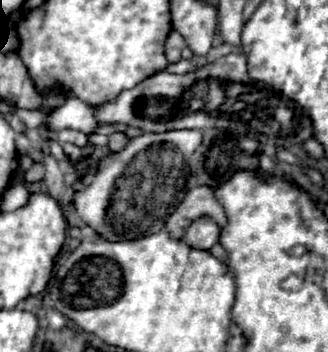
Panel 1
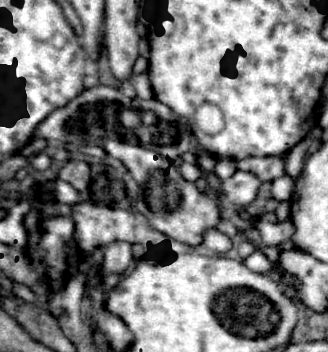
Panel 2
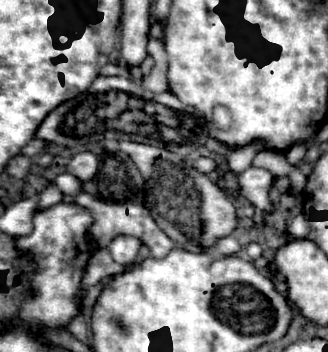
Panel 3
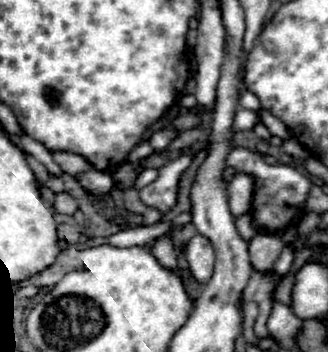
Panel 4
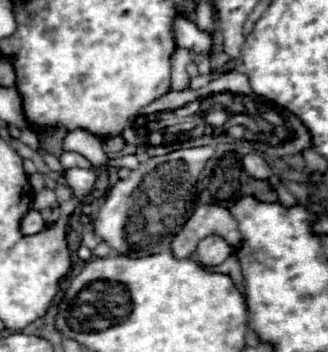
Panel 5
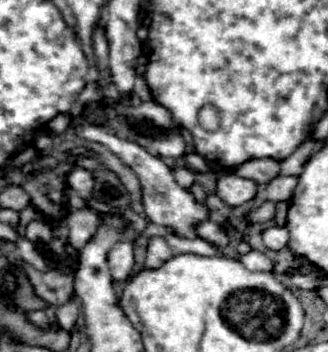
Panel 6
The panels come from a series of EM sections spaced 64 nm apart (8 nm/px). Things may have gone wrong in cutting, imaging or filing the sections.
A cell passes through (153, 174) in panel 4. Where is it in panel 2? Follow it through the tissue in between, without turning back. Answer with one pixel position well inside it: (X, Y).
(191, 172)

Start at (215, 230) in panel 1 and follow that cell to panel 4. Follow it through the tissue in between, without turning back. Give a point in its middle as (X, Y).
(201, 256)

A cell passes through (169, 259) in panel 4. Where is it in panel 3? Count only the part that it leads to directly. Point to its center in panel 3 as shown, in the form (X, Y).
(110, 219)

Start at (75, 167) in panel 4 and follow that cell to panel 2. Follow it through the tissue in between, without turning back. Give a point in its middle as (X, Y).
(269, 168)

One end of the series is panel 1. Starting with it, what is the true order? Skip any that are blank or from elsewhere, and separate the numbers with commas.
1, 5, 3, 2, 6, 4

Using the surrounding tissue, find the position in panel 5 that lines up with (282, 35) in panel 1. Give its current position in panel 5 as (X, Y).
(284, 48)

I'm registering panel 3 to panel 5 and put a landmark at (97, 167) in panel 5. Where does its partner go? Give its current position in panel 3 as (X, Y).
(240, 166)

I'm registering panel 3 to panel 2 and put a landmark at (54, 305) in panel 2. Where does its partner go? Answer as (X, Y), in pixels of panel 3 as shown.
(61, 300)

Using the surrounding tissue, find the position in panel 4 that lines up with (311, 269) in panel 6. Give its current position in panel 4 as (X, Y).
(27, 274)

